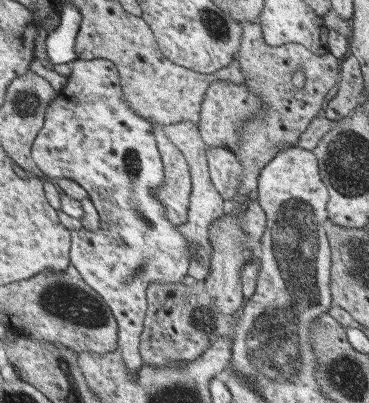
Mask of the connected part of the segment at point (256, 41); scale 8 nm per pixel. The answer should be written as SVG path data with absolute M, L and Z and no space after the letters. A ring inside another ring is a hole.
M243 22L244 35L241 49L236 59L241 62L241 70L245 75L245 86L249 86L252 93L259 95L264 101L263 111L247 122L247 127L239 131L240 144L233 152L244 164L244 173L241 175L241 187L237 196L229 202L228 211L242 213L250 200L257 198L259 192L259 175L261 168L269 164L277 151L282 148L296 146L296 140L309 128L313 118L320 117L319 108L323 96L329 92L331 86L337 82L337 60L329 54L319 55L296 43L284 47L273 47L266 42L264 30L257 22ZM302 69L309 74L309 88L295 88L293 74Z

